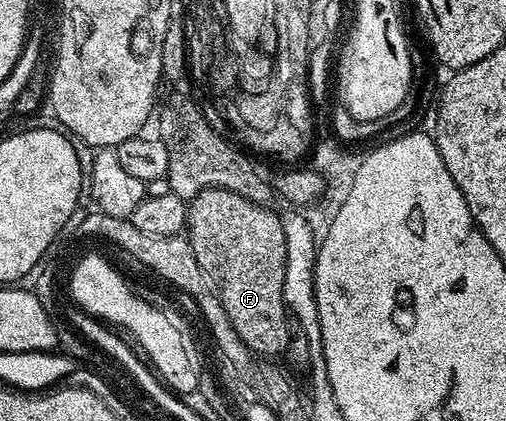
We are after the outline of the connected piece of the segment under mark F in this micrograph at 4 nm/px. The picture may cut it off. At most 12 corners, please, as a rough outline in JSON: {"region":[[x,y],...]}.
{"region":[[207,188],[192,252],[236,336],[285,355],[284,226],[269,205]]}

